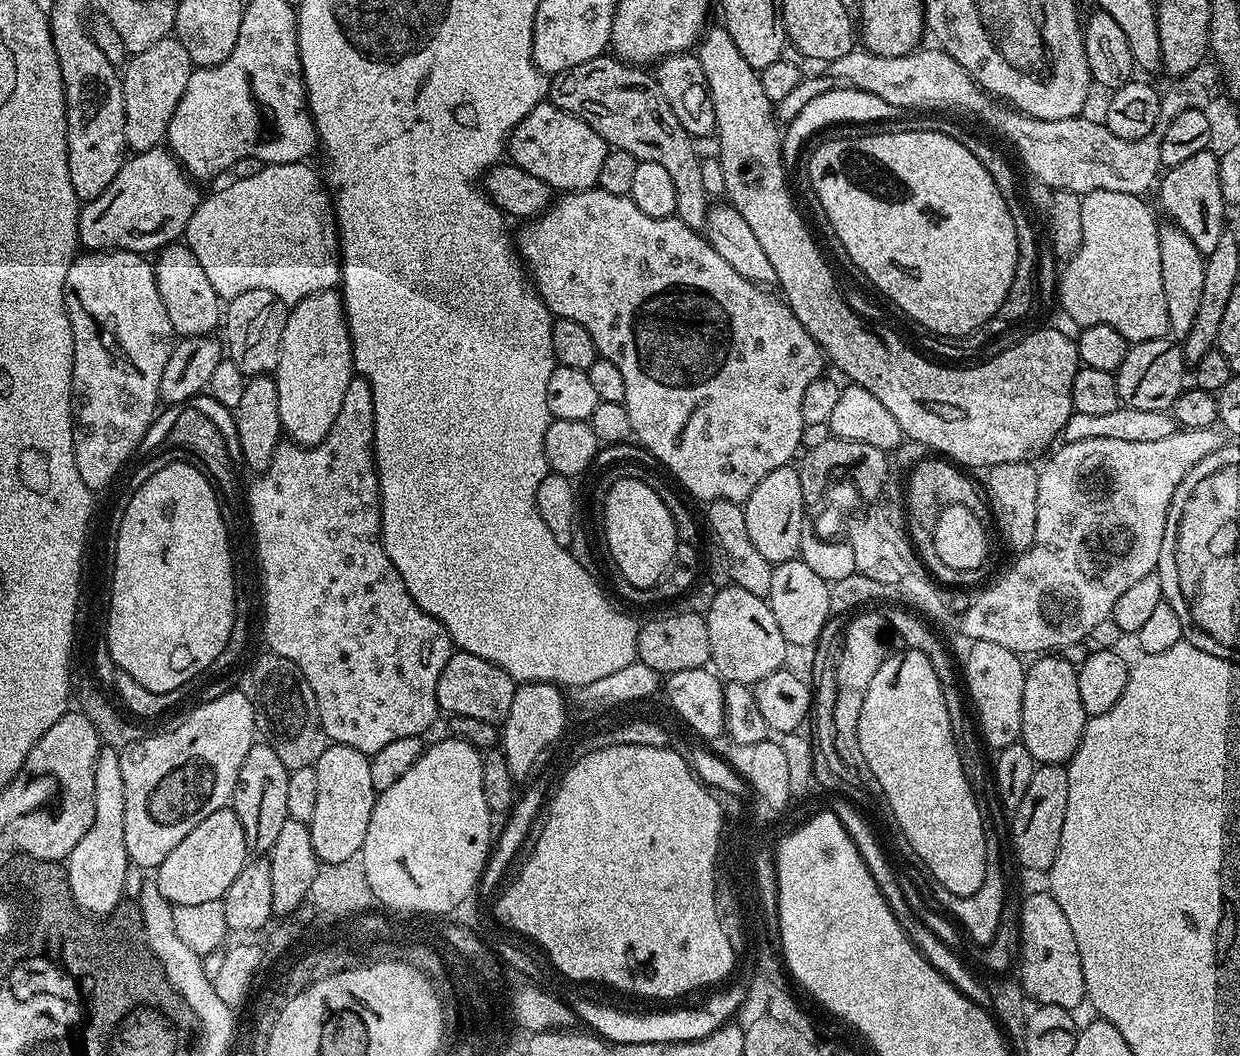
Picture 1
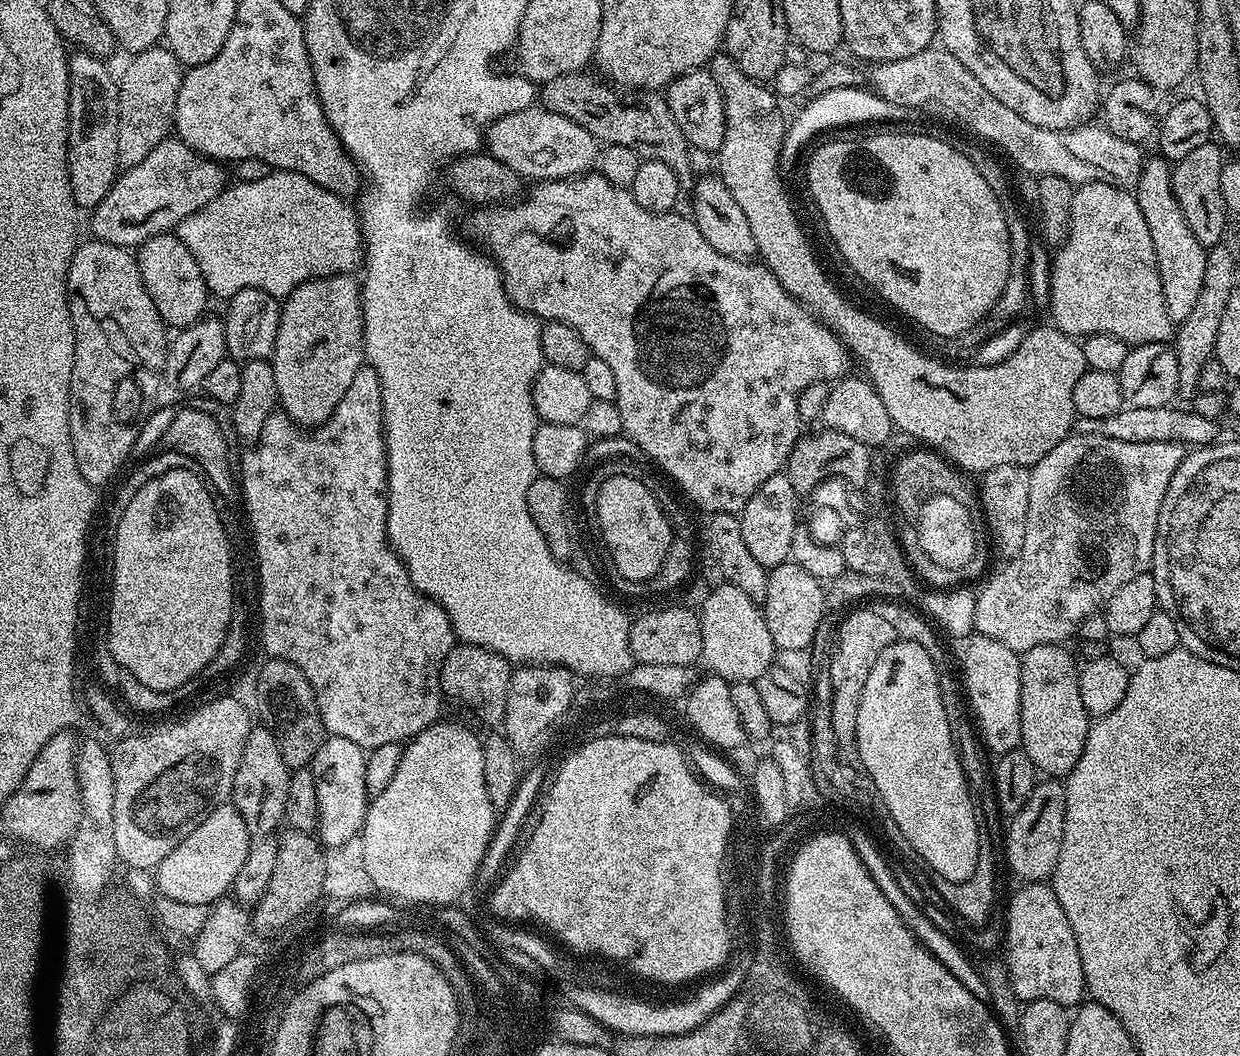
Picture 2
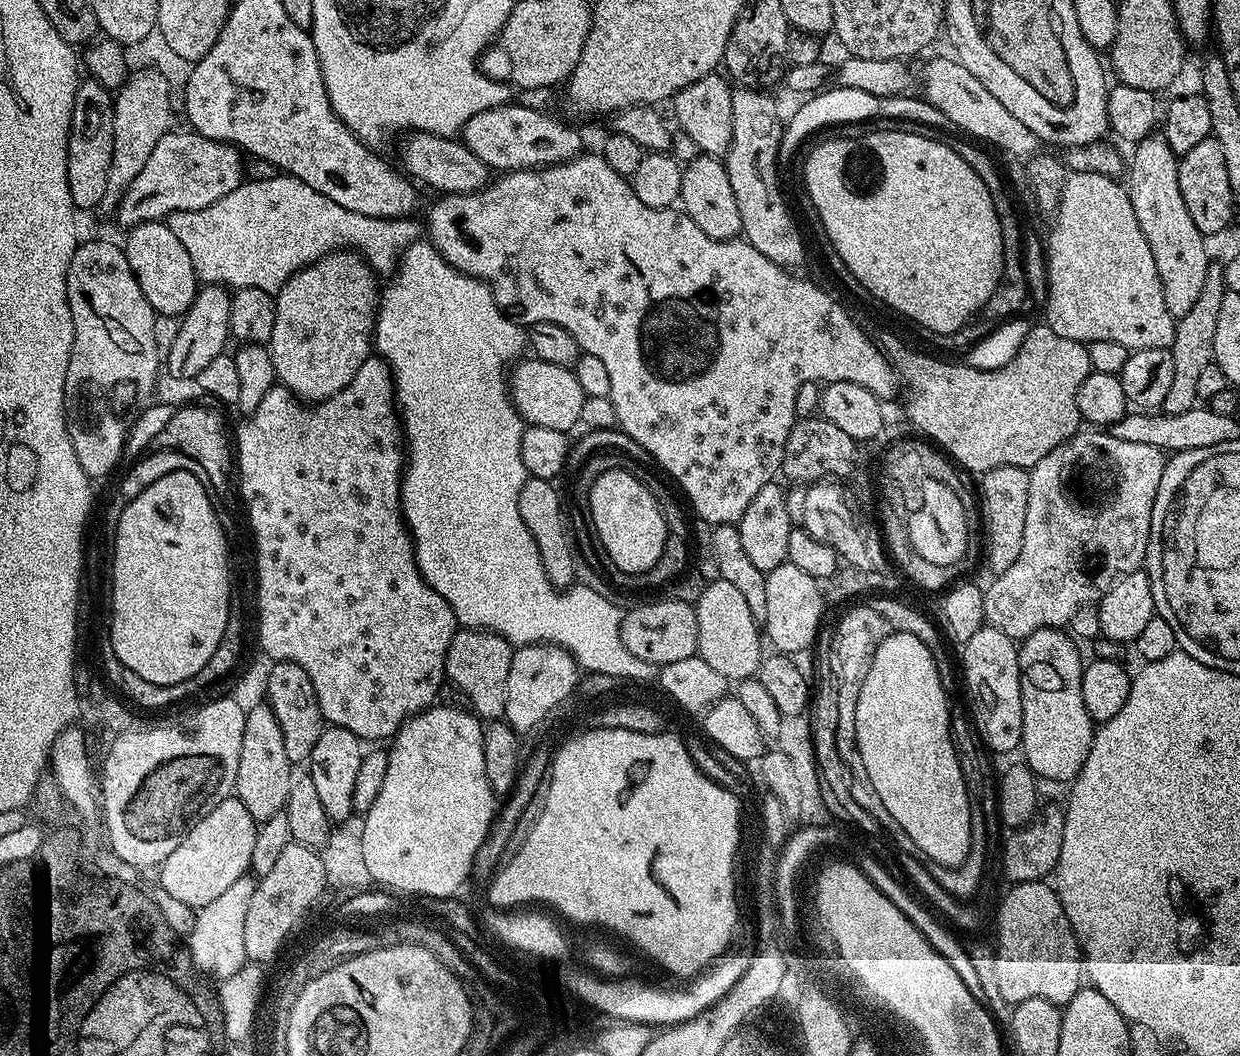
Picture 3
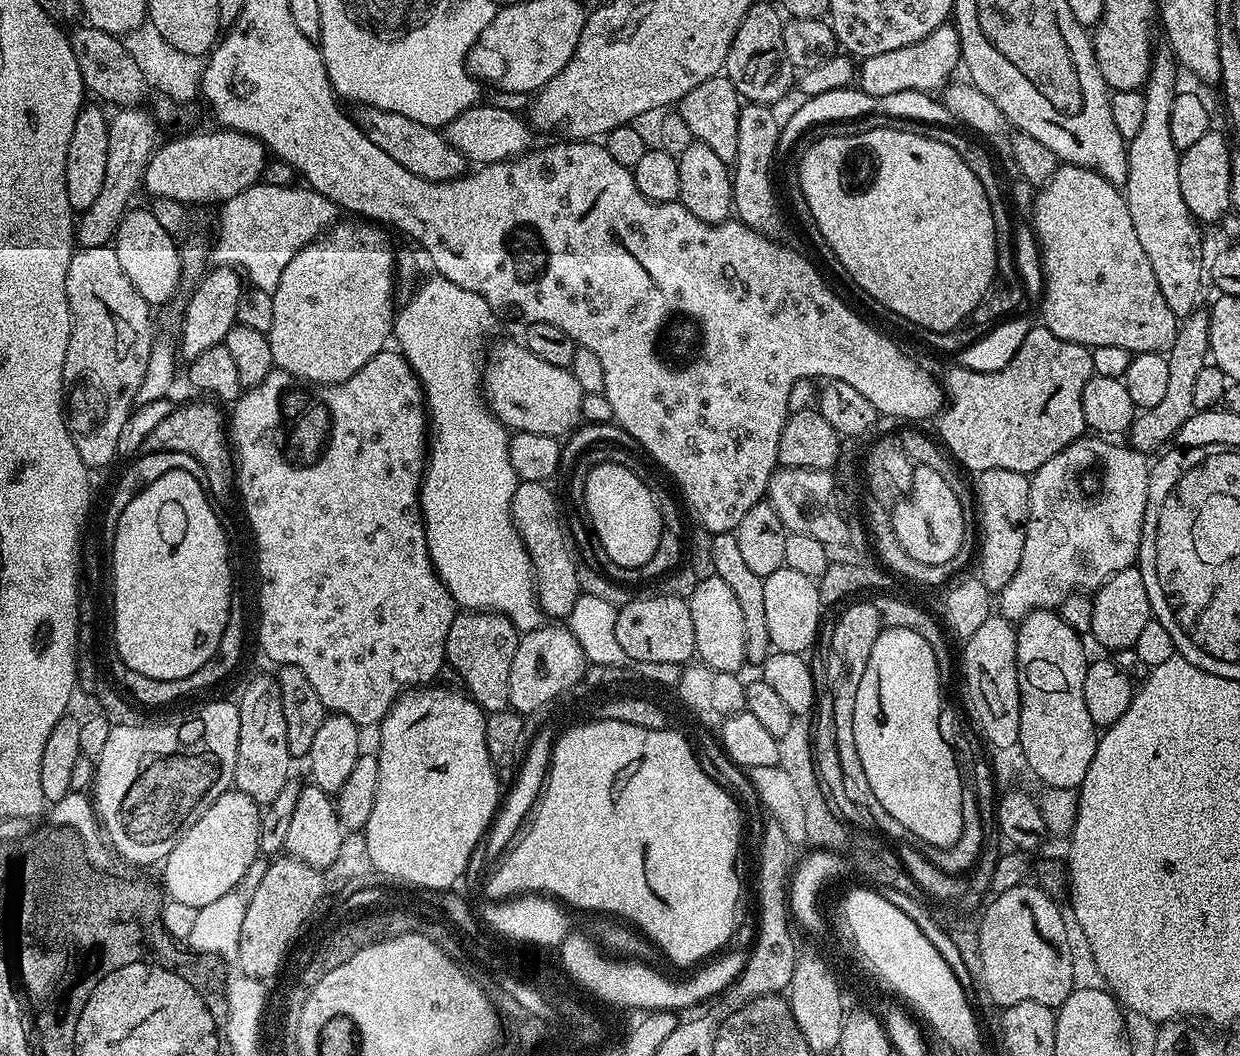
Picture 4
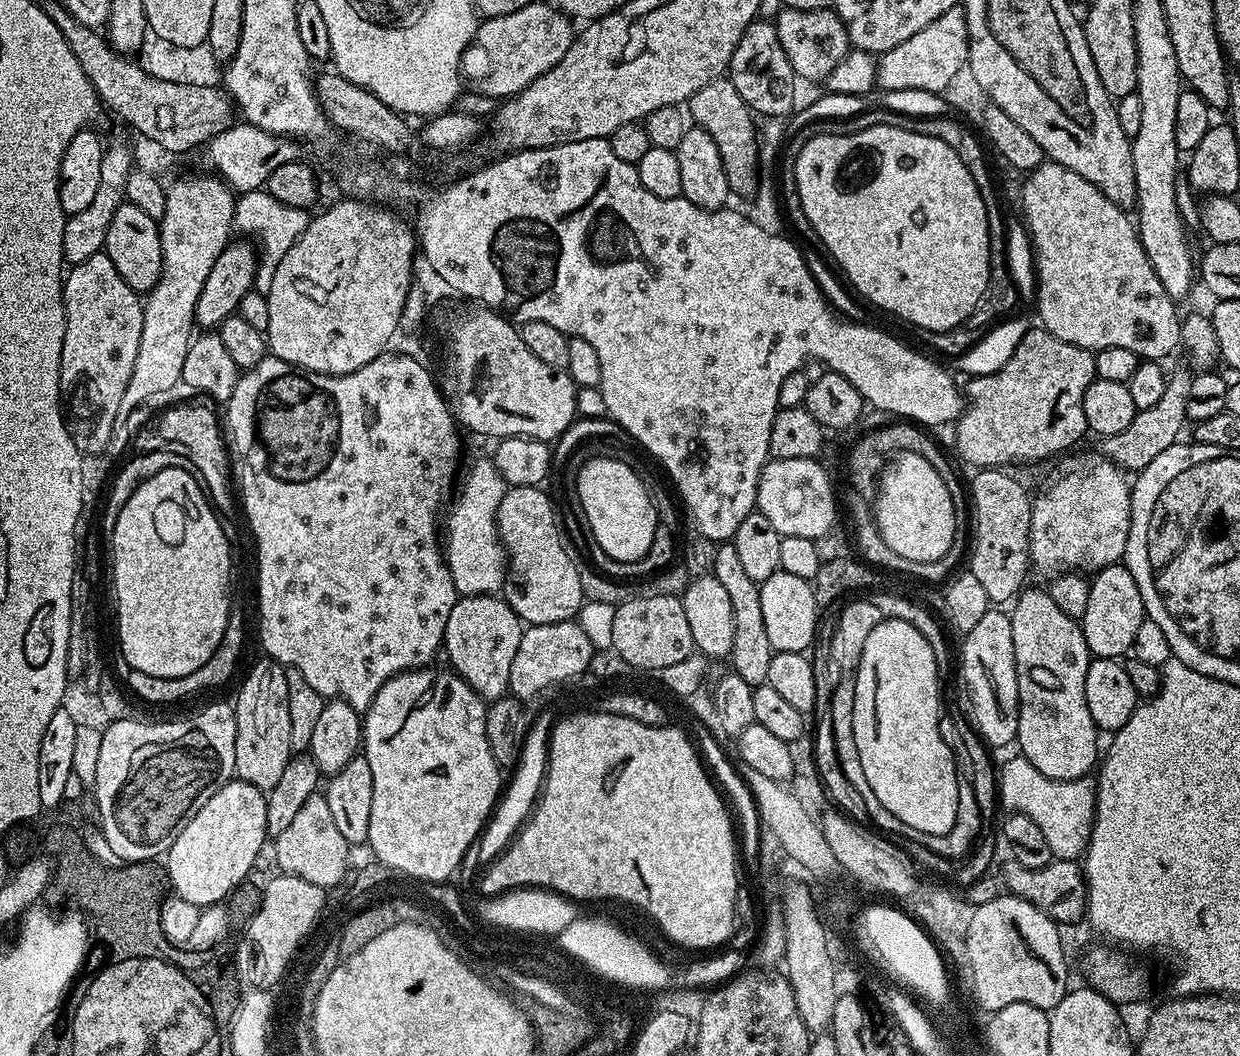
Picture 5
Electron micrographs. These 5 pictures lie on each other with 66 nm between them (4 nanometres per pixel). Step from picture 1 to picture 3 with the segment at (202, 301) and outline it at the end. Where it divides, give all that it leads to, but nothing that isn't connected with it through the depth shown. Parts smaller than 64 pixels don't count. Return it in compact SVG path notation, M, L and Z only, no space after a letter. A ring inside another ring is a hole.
M159 220L135 224L127 229L126 235L128 237L122 240L126 262L130 262L130 270L134 270L134 278L138 278L138 286L142 286L146 302L150 302L157 317L183 316L184 311L194 302L198 291L196 271L190 262L190 254L186 254L186 246L174 238L167 223Z

